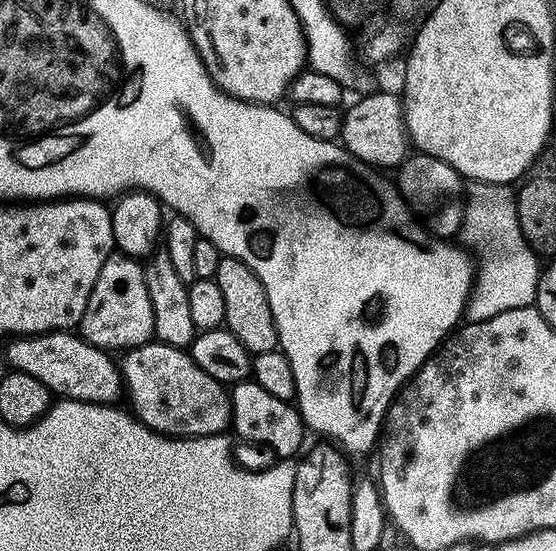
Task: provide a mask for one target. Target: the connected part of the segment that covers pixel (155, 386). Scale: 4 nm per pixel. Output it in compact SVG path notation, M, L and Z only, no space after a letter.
M150 340L124 351L120 359L124 393L129 394L132 417L156 434L174 438L205 437L220 434L232 423L232 404L226 387L207 376L189 355L188 349Z

